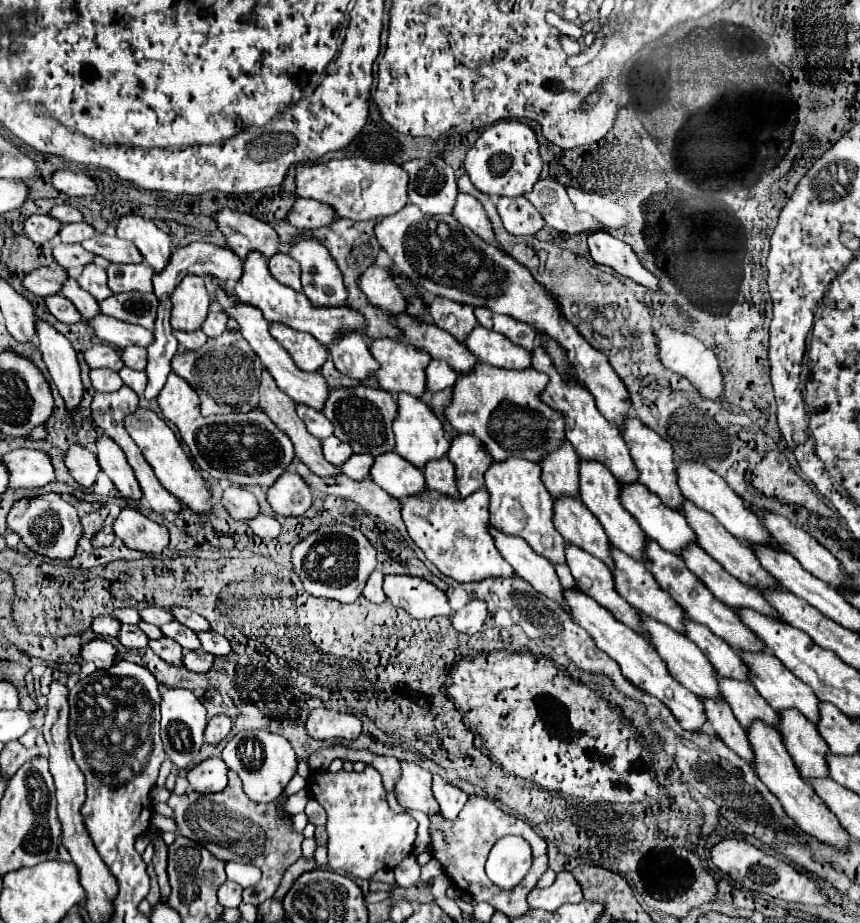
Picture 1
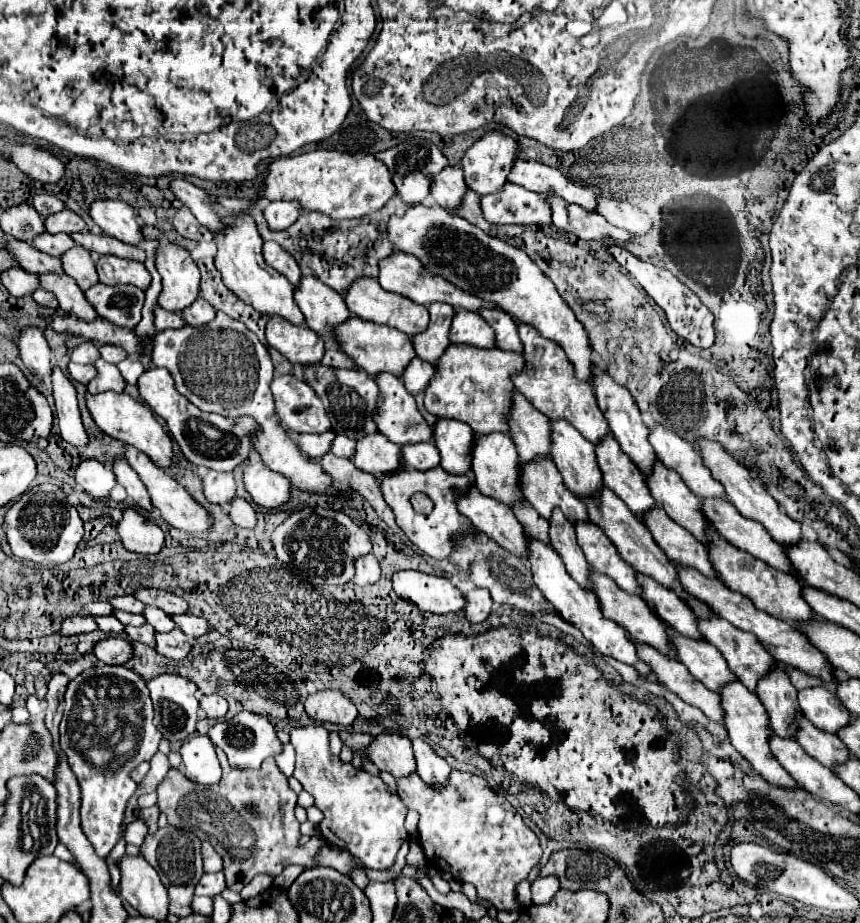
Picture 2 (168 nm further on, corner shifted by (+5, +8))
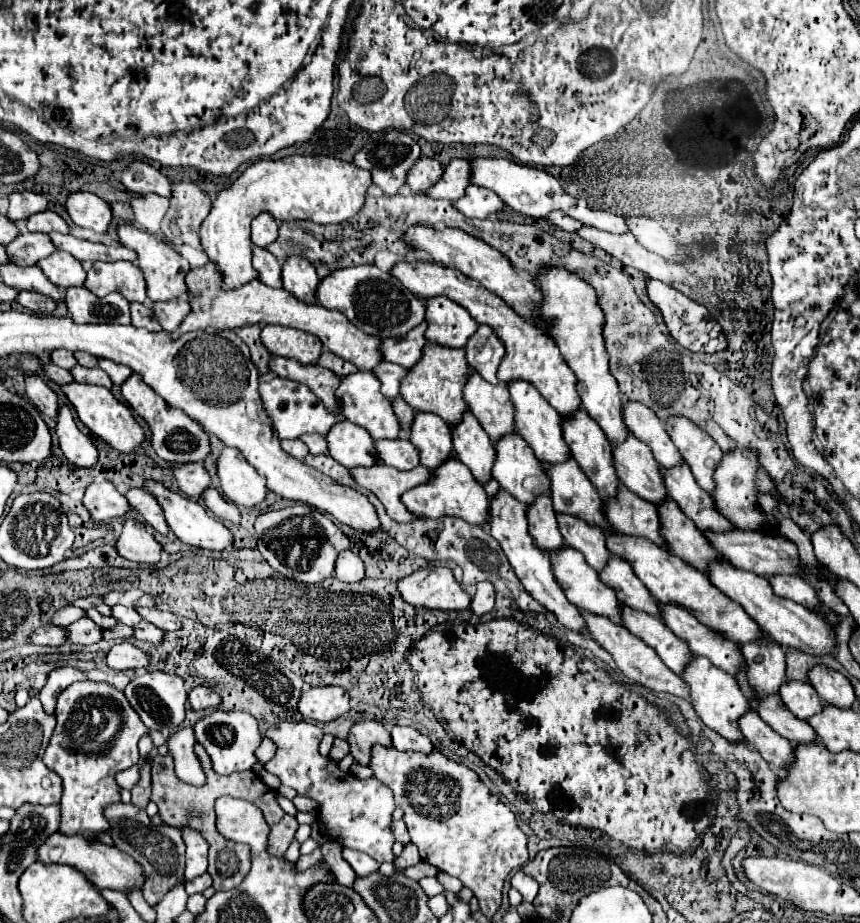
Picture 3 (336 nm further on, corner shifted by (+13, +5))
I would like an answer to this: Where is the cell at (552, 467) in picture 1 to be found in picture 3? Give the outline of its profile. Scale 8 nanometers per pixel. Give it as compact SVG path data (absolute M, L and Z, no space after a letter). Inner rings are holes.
M469 370L467 382L463 386L463 398L467 408L489 434L491 442L497 442L499 436L509 434L509 430L515 432L513 406L505 384L493 386L485 382L477 372Z

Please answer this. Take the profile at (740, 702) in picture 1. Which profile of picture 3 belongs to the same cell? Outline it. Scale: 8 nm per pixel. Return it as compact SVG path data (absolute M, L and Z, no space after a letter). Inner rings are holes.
M621 604L621 624L637 638L641 638L647 646L651 646L657 656L669 666L675 674L681 674L689 662L689 648L677 636L673 636L657 616L645 614L641 610L633 610Z

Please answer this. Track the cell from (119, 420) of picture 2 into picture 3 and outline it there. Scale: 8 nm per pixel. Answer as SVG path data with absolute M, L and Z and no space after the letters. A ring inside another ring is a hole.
M71 382L71 384L65 384L61 390L63 390L63 394L69 398L69 402L75 406L75 410L77 410L77 414L79 414L79 420L81 420L93 434L97 434L97 436L103 438L107 444L111 444L115 450L119 450L119 452L133 452L135 448L141 446L141 442L143 442L143 438L145 438L141 426L135 422L135 418L133 418L129 406L123 404L123 402L119 402L107 388Z

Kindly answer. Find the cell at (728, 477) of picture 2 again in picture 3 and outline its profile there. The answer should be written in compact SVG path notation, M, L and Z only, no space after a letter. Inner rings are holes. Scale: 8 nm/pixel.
M673 416L665 420L665 430L673 440L673 444L677 446L683 460L689 464L697 484L703 490L711 492L715 488L713 470L717 468L723 456L717 442L711 436L707 436L689 418L681 418L681 416Z

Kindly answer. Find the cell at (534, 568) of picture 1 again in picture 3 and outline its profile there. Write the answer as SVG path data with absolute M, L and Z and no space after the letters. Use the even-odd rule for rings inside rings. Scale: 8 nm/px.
M449 458L449 462L441 464L437 470L431 472L431 478L415 486L413 490L407 490L401 498L405 508L415 514L417 518L441 518L441 516L455 516L465 518L465 522L485 526L489 522L489 500L483 490L483 486L473 478L471 470L463 466L457 458Z

